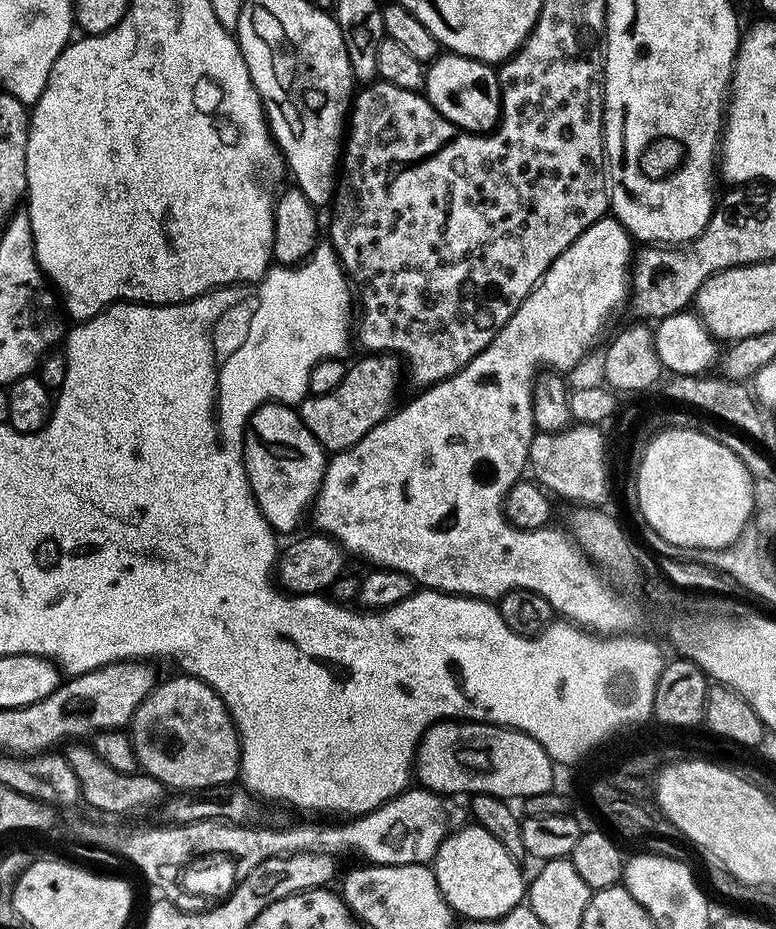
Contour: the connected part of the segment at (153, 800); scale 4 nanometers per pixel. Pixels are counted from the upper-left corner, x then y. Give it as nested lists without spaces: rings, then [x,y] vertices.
[[[73,743],[69,747],[72,749],[67,749],[66,752],[70,770],[74,770],[74,778],[78,778],[83,803],[88,803],[100,812],[109,812],[112,816],[132,816],[135,812],[144,812],[147,808],[154,807],[156,803],[159,805],[165,799],[166,789],[162,782],[158,782],[153,776],[114,770],[114,766],[107,764],[96,753],[95,747],[88,745],[87,748],[84,744],[87,743]]]

